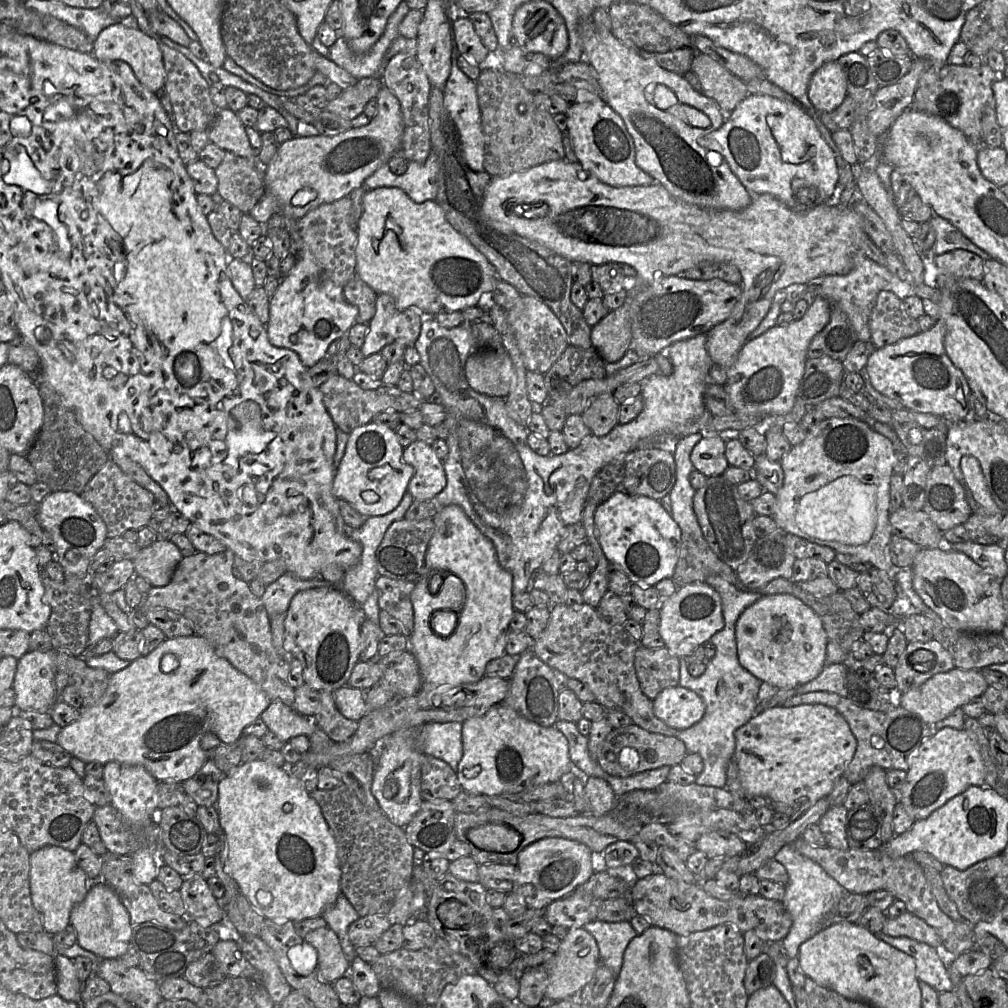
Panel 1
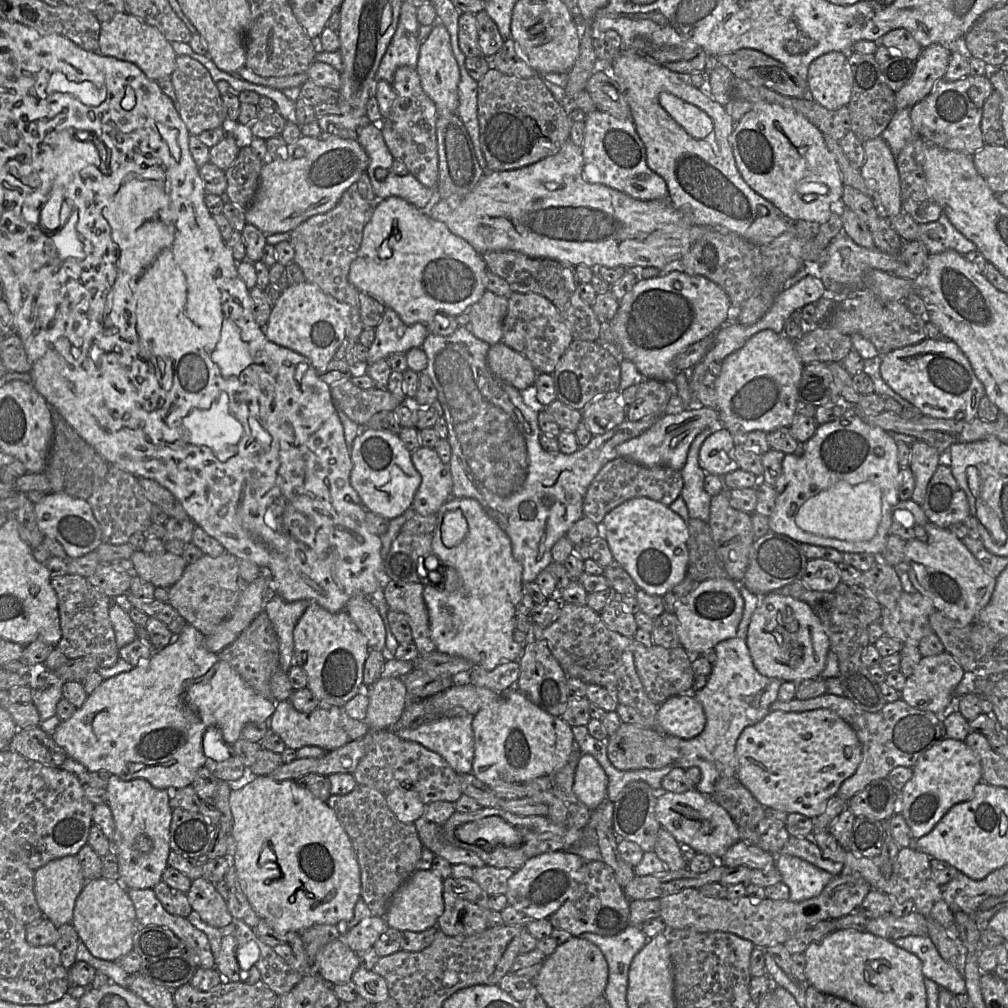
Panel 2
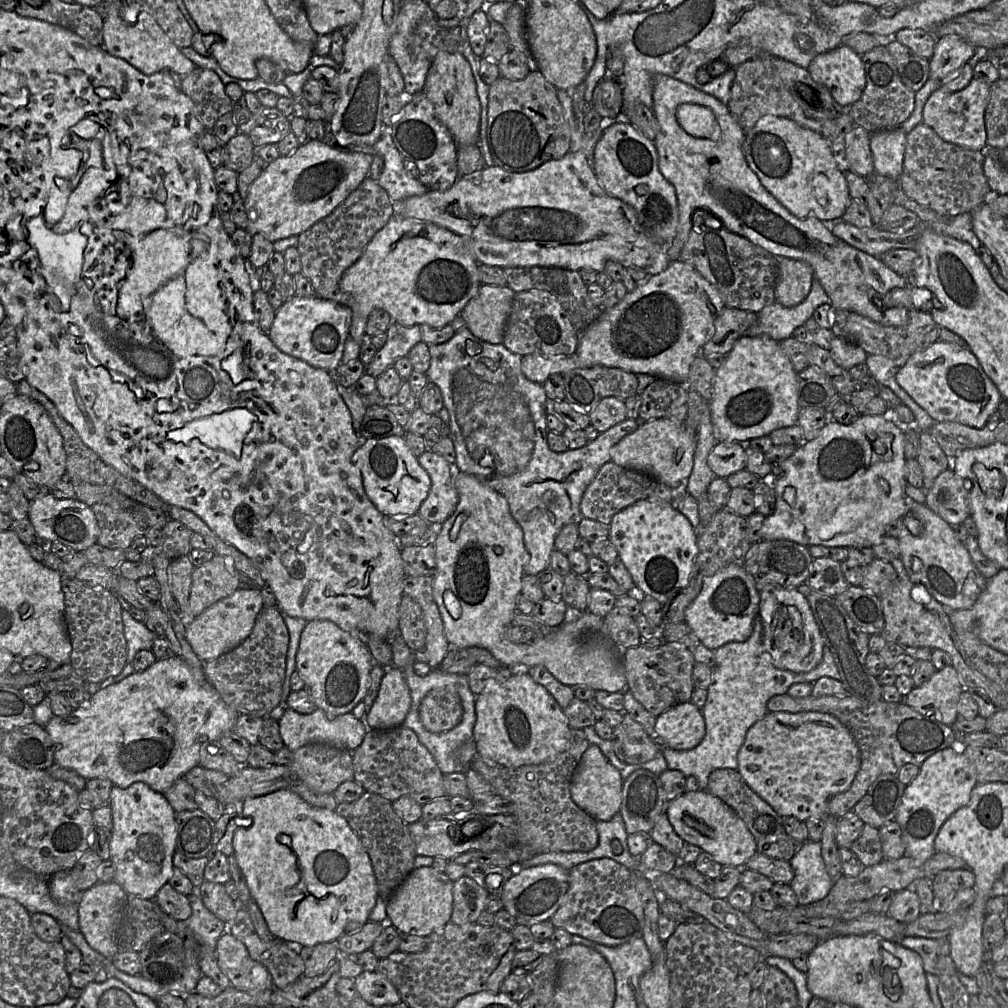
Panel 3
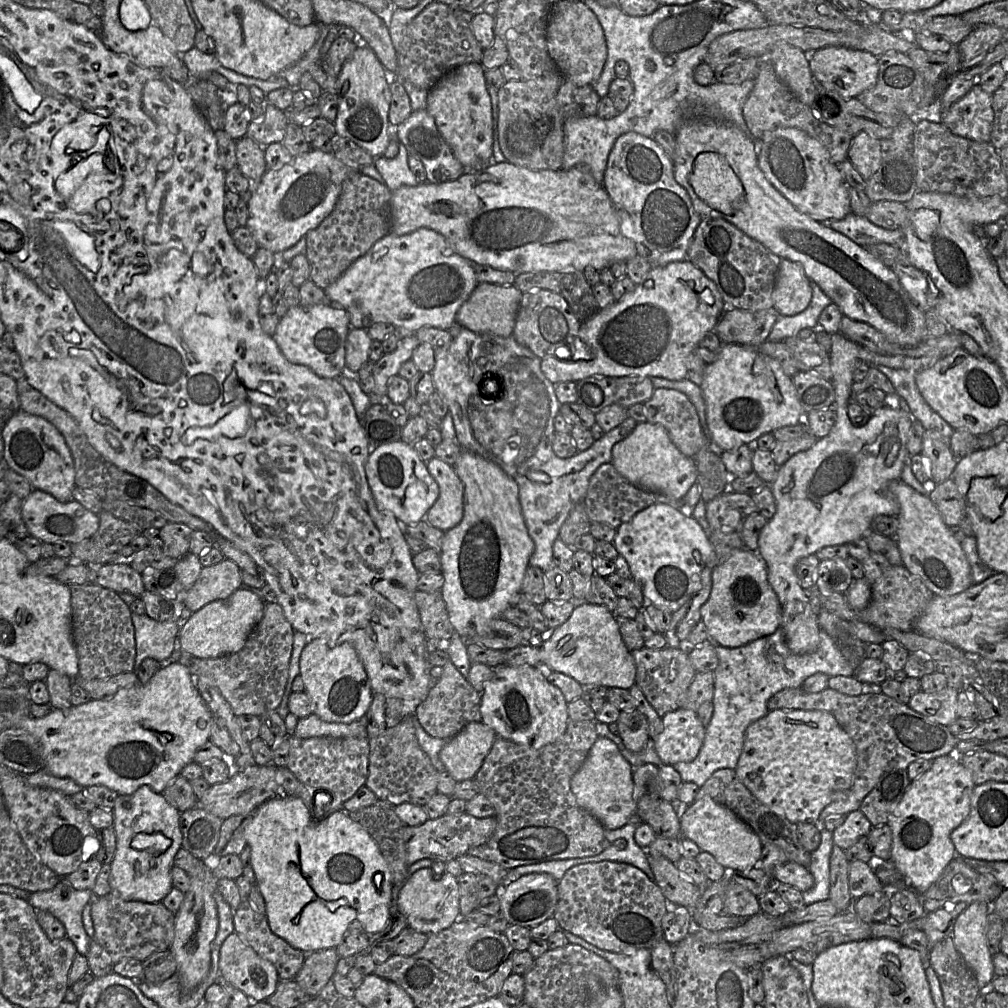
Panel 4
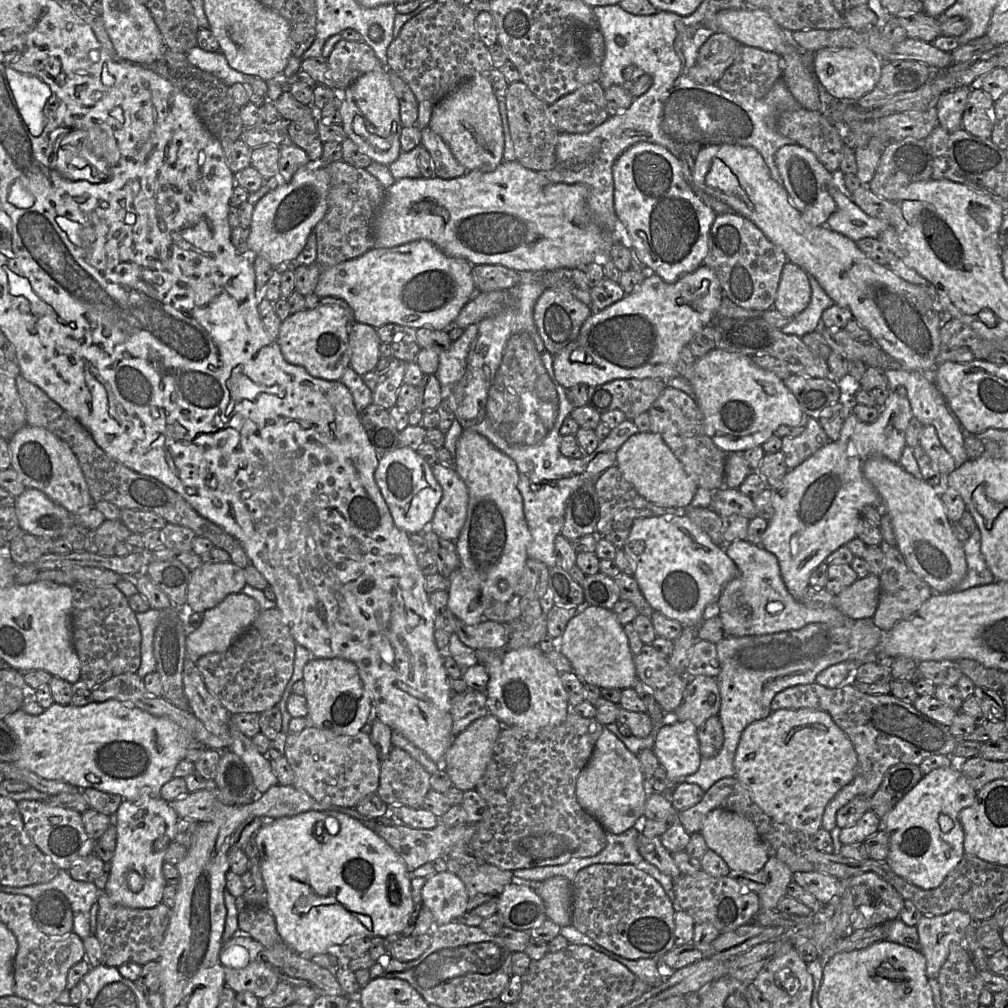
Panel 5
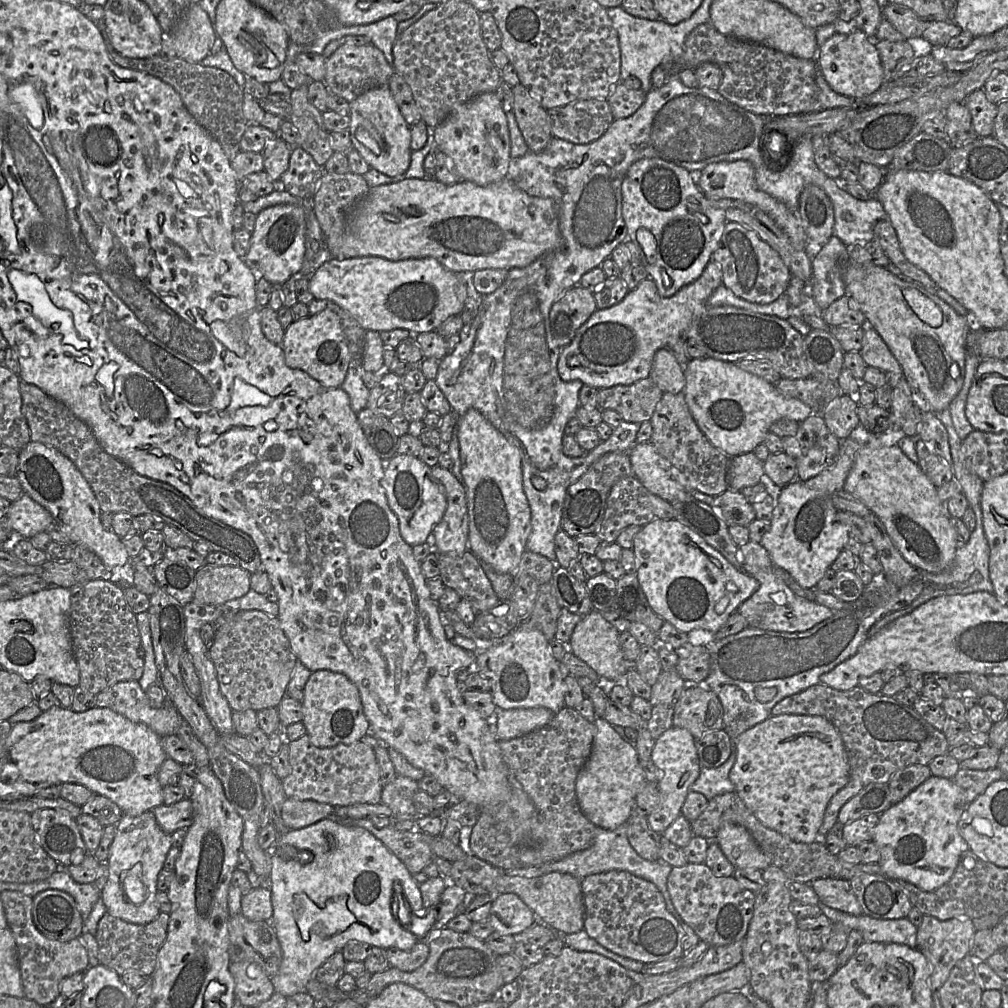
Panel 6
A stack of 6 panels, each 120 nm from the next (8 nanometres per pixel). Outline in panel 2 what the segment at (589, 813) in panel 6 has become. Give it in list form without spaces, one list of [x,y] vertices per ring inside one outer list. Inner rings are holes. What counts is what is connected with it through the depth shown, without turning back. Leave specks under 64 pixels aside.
[[[582,754],[575,771],[573,791],[584,805],[594,811],[607,798],[608,779],[599,762]]]

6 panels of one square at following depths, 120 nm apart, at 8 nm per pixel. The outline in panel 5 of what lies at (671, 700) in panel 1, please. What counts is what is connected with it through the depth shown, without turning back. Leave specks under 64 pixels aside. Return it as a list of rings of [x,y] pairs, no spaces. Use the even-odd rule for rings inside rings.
[[[668,718],[655,733],[653,751],[672,783],[683,782],[686,776],[695,773],[700,766],[702,757],[698,741],[698,728],[691,721],[678,721]]]

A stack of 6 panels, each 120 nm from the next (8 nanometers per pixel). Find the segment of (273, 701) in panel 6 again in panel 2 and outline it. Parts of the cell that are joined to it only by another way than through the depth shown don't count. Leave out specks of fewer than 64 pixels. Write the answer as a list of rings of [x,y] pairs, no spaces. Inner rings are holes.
[[[262,611],[229,646],[218,653],[258,695],[272,699],[270,679],[280,667],[280,648],[277,634],[267,613]]]

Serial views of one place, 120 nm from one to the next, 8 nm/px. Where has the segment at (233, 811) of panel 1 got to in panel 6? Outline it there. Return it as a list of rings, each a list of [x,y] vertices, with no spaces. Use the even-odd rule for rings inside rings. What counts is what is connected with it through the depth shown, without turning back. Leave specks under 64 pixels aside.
[[[329,817],[324,818],[314,824],[300,829],[289,829],[284,834],[279,834],[275,843],[267,850],[271,860],[271,902],[273,907],[273,915],[271,922],[277,934],[281,951],[282,961],[278,973],[271,977],[271,982],[274,986],[275,992],[278,992],[285,997],[293,996],[297,993],[306,992],[306,986],[310,981],[312,974],[335,952],[341,951],[346,943],[350,941],[360,941],[370,944],[371,946],[389,949],[398,948],[400,950],[408,951],[420,941],[413,932],[406,928],[409,926],[412,915],[417,913],[424,913],[426,908],[423,906],[422,895],[419,885],[414,879],[413,875],[408,871],[406,866],[372,833],[363,827],[358,826],[345,826],[337,823]],[[291,846],[297,851],[301,852],[301,857],[298,858],[285,858],[281,854],[282,848]]]

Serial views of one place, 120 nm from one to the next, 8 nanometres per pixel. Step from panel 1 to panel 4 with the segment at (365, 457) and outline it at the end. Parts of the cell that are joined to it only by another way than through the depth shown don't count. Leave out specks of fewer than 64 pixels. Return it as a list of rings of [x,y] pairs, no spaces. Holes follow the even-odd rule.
[[[403,440],[372,448],[365,465],[372,495],[382,511],[392,514],[402,526],[425,519],[427,512],[439,496],[437,482],[412,445]]]

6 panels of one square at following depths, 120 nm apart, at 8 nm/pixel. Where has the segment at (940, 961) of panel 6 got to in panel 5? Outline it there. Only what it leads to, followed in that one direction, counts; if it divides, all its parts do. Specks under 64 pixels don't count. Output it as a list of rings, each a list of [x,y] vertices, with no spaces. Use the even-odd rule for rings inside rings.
[[[959,910],[942,915],[922,915],[916,925],[921,952],[926,959],[927,977],[937,979],[946,961],[950,946],[963,942],[967,929],[975,922],[971,916]]]

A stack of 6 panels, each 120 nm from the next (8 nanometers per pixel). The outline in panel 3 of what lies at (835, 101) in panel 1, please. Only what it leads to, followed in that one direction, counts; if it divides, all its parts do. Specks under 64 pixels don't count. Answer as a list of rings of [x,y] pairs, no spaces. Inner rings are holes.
[[[844,45],[815,57],[807,70],[815,82],[829,89],[841,106],[856,102],[866,85],[861,55]]]

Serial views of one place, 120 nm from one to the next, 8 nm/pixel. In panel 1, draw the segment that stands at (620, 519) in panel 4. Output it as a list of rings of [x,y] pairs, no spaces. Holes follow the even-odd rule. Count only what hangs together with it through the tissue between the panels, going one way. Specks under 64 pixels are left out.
[[[656,447],[637,448],[613,459],[597,472],[590,485],[587,501],[599,505],[616,492],[642,495],[659,501],[669,495],[675,481],[676,464],[673,453]]]

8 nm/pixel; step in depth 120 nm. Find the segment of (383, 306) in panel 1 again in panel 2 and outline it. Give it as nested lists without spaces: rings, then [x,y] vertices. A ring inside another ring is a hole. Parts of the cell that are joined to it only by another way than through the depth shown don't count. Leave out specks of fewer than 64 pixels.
[[[386,307],[381,322],[375,327],[375,338],[369,347],[366,362],[371,364],[379,359],[387,359],[391,354],[419,348],[428,334],[427,325],[407,325],[393,309]]]

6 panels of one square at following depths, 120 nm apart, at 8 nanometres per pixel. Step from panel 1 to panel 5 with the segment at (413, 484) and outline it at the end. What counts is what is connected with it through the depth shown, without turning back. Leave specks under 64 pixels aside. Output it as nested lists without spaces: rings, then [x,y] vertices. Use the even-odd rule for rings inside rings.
[[[437,462],[431,468],[442,487],[442,498],[429,528],[439,537],[456,542],[467,516],[467,486],[452,466]]]

